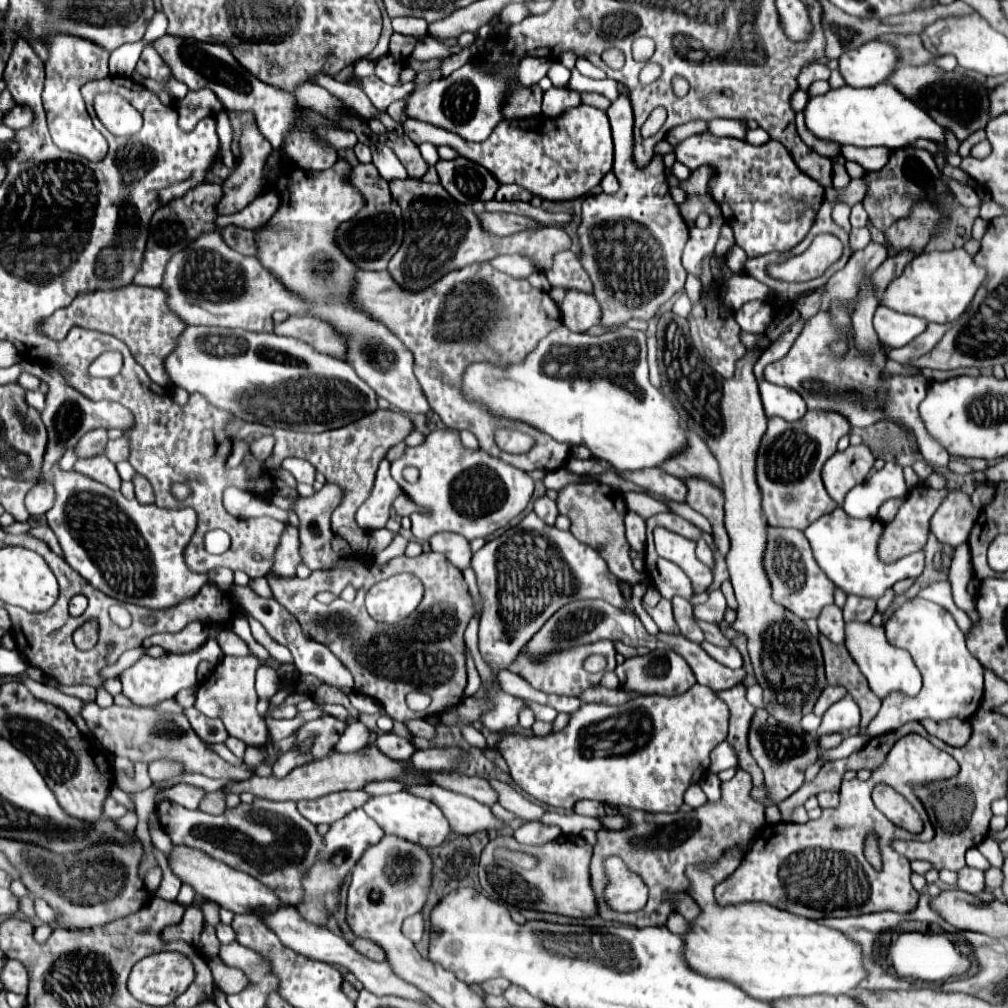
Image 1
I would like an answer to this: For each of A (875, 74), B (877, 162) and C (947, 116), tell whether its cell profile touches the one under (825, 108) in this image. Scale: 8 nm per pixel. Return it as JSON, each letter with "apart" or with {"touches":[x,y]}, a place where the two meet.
{"A":{"touches":[865,86]},"B":{"touches":[867,147]},"C":{"touches":[916,104]}}

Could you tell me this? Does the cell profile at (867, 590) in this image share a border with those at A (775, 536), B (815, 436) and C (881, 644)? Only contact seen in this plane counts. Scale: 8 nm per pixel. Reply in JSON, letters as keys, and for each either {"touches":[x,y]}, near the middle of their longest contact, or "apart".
{"A":{"touches":[817,562]},"B":{"touches":[820,516]},"C":"apart"}

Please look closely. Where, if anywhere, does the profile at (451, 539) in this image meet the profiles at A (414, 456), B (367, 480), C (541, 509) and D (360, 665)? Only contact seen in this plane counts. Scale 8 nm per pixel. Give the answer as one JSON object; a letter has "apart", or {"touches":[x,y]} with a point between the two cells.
{"A":{"touches":[449,531]},"B":"apart","C":"apart","D":{"touches":[446,558]}}

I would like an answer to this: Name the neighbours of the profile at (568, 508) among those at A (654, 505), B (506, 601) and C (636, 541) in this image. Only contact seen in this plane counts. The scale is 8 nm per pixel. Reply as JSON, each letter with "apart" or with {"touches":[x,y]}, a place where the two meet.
{"A":{"touches":[624,502]},"B":{"touches":[597,552]},"C":{"touches":[624,531]}}

